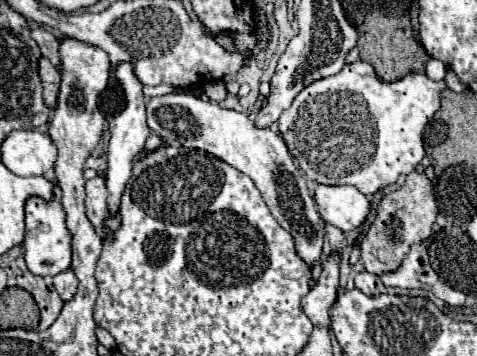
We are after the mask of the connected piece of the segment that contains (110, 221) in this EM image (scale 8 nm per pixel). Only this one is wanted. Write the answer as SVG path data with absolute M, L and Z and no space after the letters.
M121 62L117 68L115 68L115 76L125 92L125 100L127 100L127 106L121 114L115 116L113 120L113 128L111 128L111 142L109 142L109 152L107 152L107 160L109 160L109 168L107 168L107 174L105 174L105 180L107 180L107 190L109 190L109 198L107 198L107 204L109 204L109 216L105 220L105 224L115 230L119 228L119 218L117 218L117 208L119 208L119 200L121 200L121 194L125 190L125 184L127 180L131 178L131 170L133 170L133 158L143 150L145 146L145 140L147 136L151 134L147 122L145 122L145 100L143 100L143 84L139 82L139 78L135 76L135 66L133 62Z

